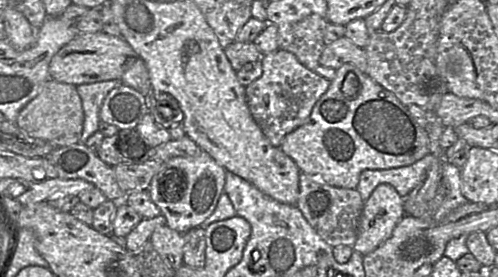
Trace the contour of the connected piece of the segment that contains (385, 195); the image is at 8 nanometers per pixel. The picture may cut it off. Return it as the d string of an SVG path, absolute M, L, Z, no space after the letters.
M379 184L364 202L353 250L362 256L374 251L404 215L404 198L391 185Z

